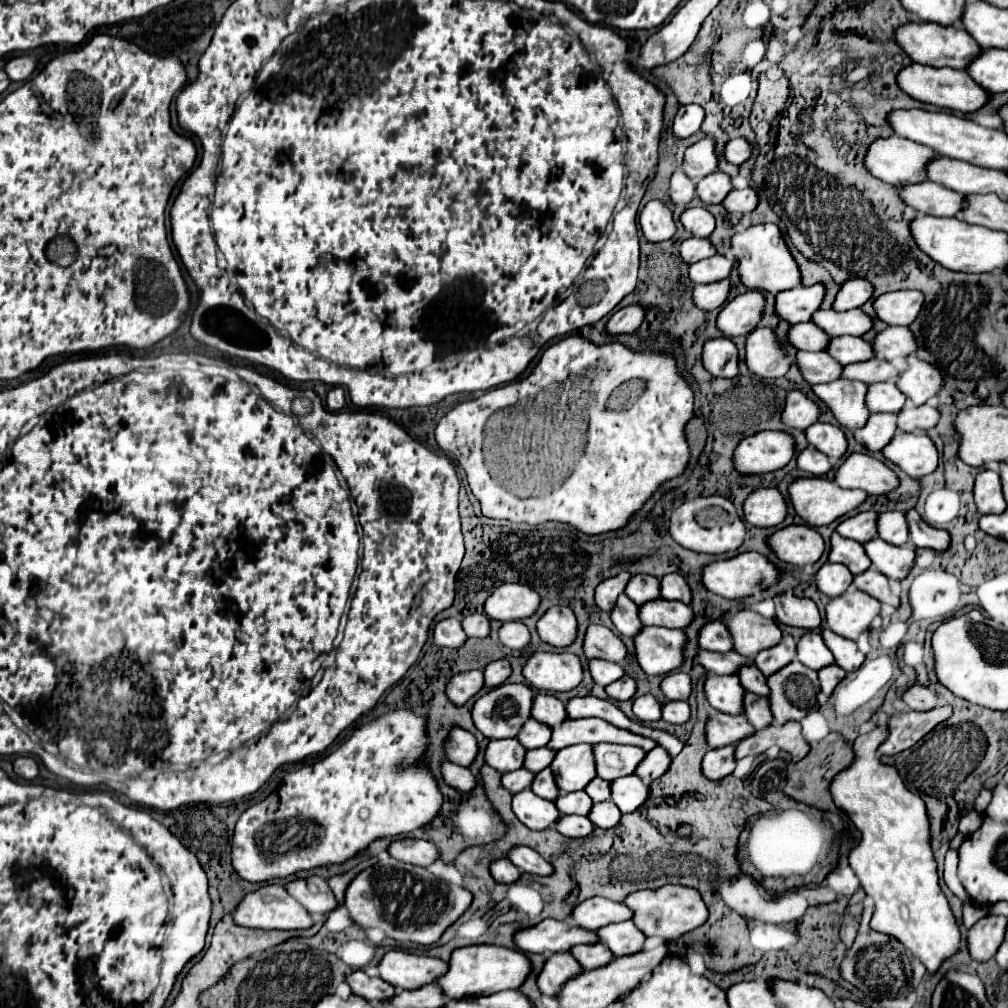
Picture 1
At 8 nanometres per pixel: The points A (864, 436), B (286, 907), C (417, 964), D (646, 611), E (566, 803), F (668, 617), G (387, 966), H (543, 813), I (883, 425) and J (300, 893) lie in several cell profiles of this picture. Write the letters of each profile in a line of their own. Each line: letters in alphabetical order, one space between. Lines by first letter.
A I
B
C G
D F
E
H
J

